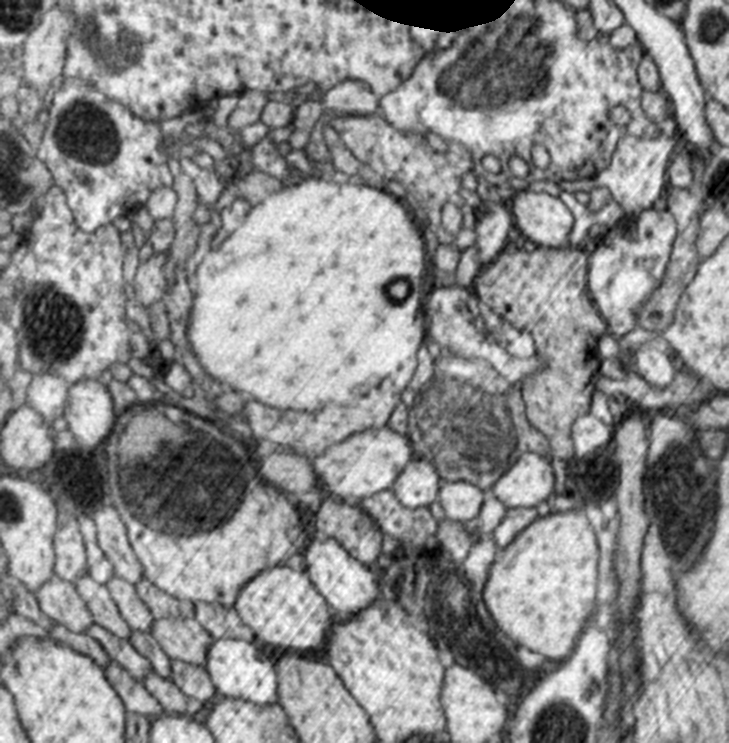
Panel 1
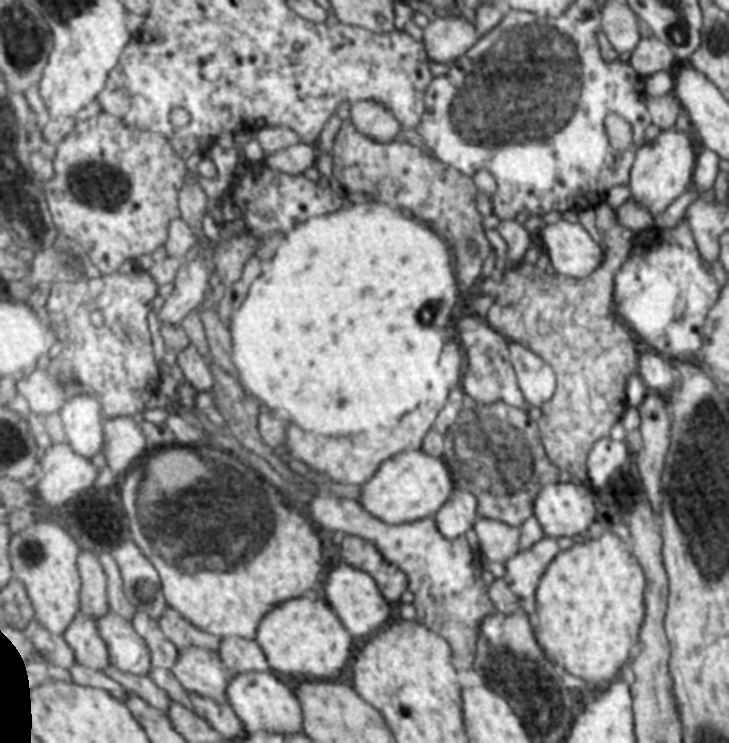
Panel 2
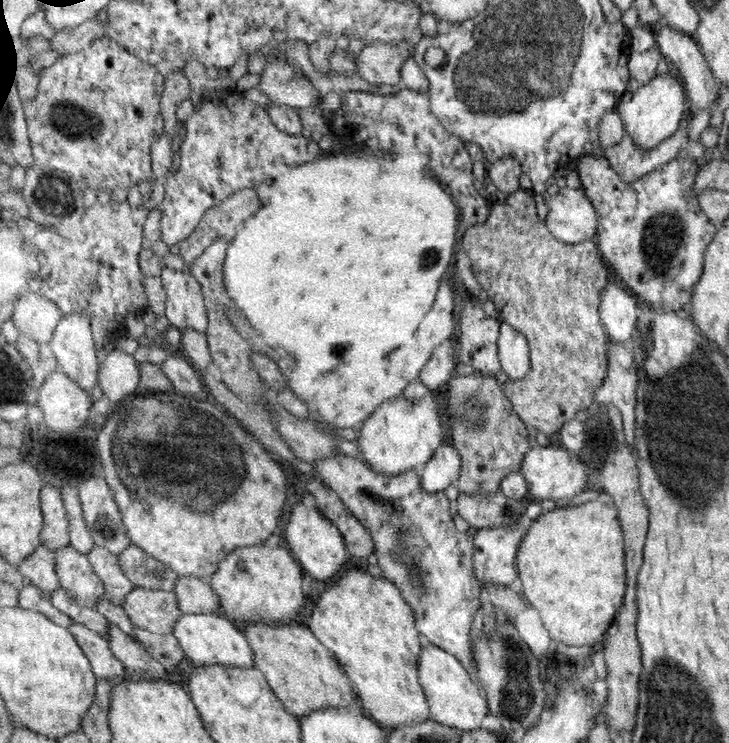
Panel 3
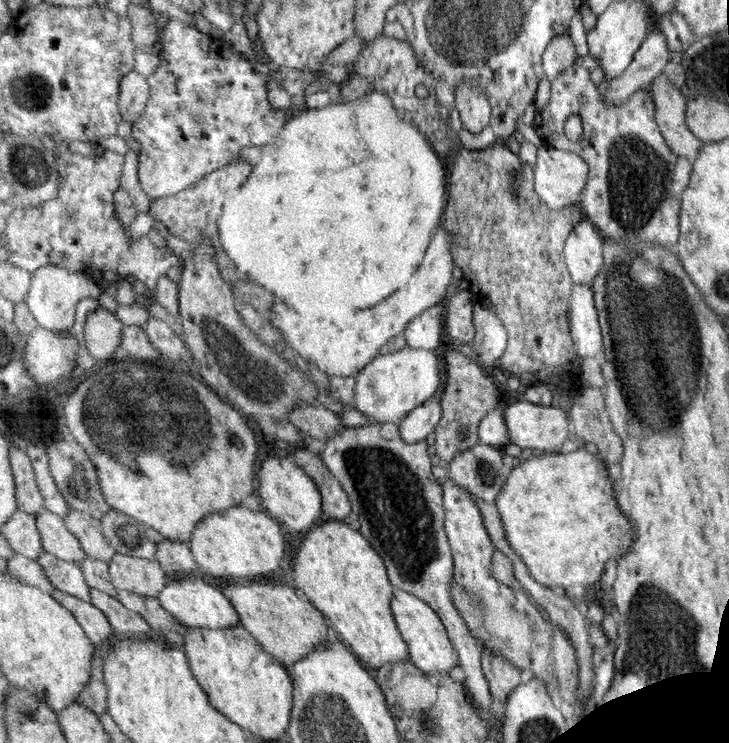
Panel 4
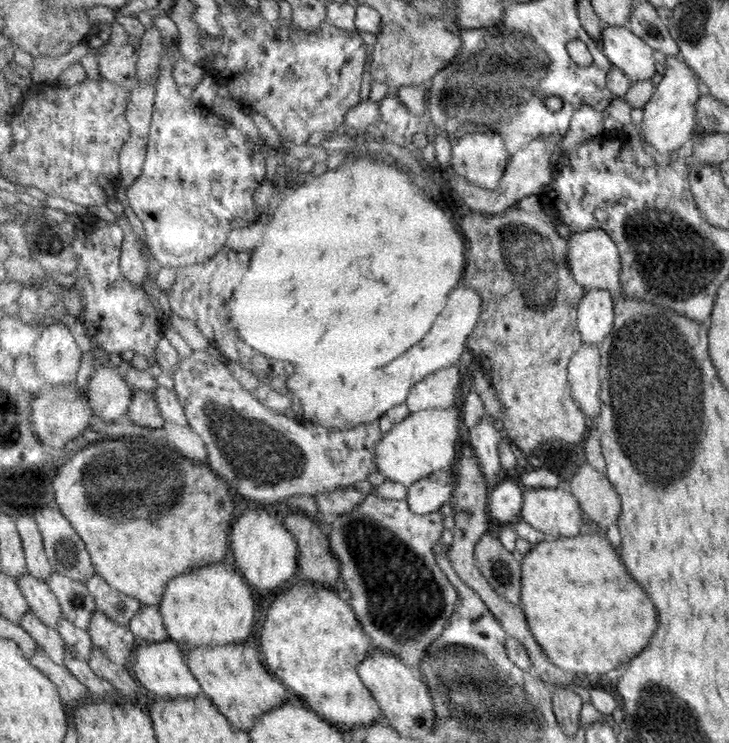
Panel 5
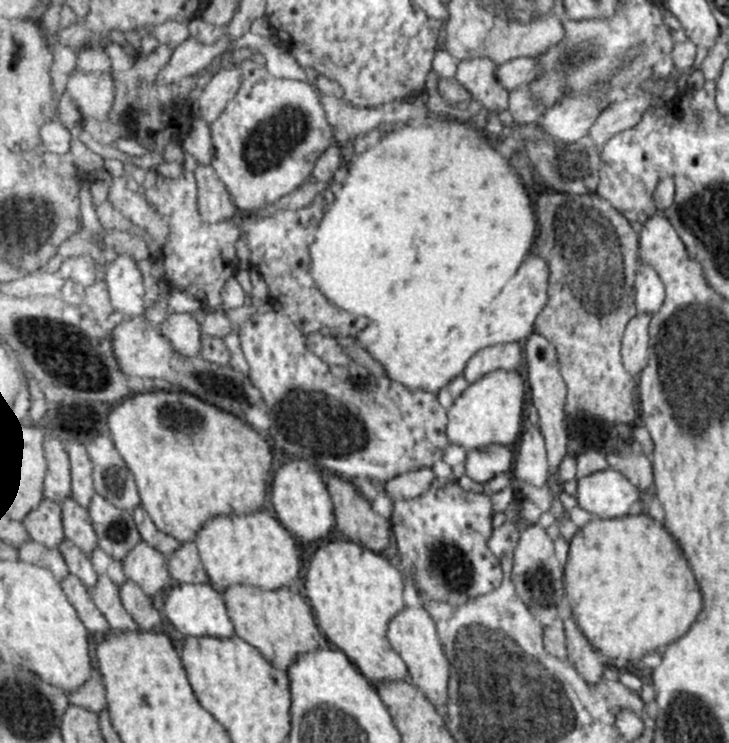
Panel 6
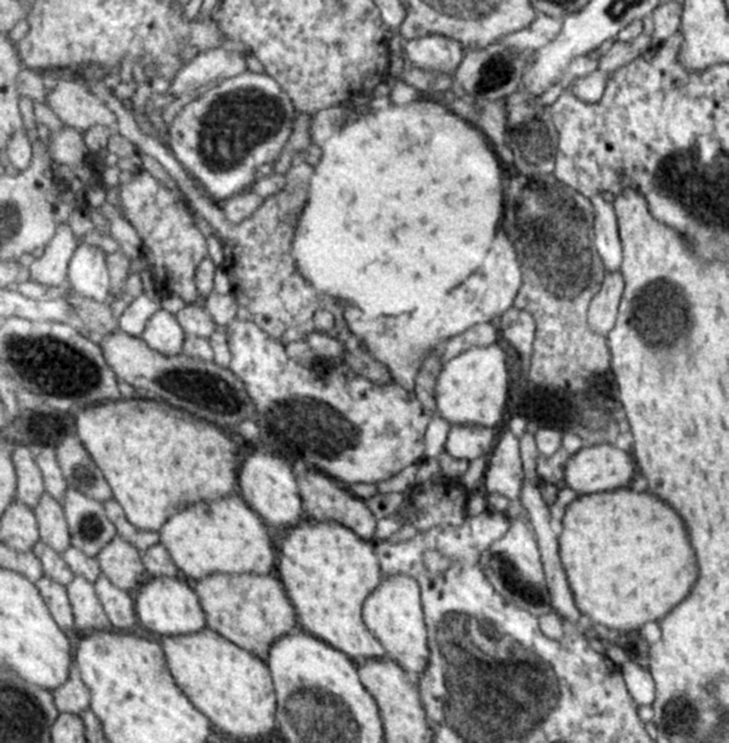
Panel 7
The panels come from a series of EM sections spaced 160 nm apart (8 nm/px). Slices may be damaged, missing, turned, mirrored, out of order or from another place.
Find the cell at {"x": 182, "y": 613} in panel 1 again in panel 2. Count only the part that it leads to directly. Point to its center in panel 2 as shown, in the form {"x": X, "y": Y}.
{"x": 178, "y": 628}

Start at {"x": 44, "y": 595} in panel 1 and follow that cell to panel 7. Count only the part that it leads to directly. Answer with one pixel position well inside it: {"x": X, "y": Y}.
{"x": 19, "y": 527}

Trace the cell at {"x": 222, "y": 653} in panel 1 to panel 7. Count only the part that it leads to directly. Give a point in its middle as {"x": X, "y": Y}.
{"x": 169, "y": 606}

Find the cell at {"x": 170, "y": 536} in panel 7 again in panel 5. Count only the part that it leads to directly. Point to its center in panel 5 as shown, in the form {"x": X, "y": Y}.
{"x": 207, "y": 606}

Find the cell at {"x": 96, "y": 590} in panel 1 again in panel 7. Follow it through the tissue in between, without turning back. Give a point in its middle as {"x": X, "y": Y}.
{"x": 55, "y": 531}

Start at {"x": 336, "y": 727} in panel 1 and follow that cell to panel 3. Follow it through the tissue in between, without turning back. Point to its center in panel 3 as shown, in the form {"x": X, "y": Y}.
{"x": 306, "y": 675}

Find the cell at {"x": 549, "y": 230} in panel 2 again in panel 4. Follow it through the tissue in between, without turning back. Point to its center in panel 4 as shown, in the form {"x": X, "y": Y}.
{"x": 560, "y": 179}

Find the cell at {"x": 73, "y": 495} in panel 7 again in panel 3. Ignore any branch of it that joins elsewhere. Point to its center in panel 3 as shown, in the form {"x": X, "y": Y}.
{"x": 107, "y": 564}

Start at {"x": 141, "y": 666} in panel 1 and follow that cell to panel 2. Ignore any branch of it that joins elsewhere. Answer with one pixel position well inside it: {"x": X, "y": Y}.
{"x": 144, "y": 687}

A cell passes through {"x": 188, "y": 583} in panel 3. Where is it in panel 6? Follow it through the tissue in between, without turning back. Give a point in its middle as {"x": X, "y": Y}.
{"x": 187, "y": 568}

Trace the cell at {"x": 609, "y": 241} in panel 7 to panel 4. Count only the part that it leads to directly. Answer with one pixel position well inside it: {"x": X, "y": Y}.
{"x": 585, "y": 251}

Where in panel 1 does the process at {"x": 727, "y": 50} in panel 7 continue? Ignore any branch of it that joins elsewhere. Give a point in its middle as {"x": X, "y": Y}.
{"x": 637, "y": 179}

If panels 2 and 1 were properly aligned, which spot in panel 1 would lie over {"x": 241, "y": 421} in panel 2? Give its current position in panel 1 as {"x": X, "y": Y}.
{"x": 218, "y": 376}

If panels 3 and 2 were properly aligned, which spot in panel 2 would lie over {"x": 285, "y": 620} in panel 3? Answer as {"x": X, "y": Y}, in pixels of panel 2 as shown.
{"x": 320, "y": 665}

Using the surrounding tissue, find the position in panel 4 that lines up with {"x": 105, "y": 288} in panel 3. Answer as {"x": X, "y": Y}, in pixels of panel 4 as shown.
{"x": 74, "y": 260}

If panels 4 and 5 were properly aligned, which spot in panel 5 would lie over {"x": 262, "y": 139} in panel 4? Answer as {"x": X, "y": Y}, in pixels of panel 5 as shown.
{"x": 256, "y": 226}

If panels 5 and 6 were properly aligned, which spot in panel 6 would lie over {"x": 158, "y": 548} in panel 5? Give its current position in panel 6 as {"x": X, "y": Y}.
{"x": 209, "y": 499}

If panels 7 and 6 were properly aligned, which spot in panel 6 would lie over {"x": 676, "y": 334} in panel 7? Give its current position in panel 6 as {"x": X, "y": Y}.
{"x": 708, "y": 360}

